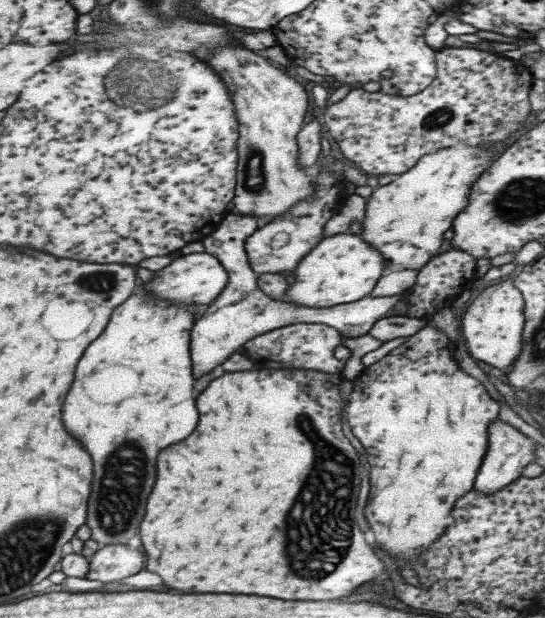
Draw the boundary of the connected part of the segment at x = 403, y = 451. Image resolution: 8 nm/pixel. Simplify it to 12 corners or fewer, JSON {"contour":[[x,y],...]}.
{"contour":[[431,326],[353,380],[363,516],[405,584],[499,402]]}

